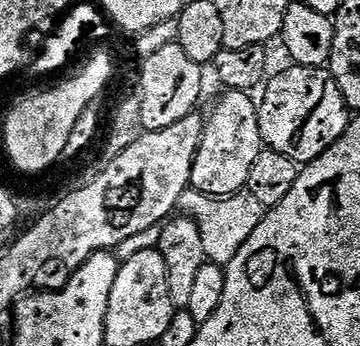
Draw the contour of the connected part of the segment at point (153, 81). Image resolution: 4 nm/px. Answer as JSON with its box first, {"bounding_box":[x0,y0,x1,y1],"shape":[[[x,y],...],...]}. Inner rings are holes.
{"bounding_box":[138,42,204,131],"shape":[[[175,42],[158,49],[150,58],[143,60],[140,71],[138,92],[142,99],[141,119],[145,131],[161,131],[174,121],[182,121],[197,110],[196,102],[200,99],[200,90],[204,87],[204,75],[201,64],[190,61],[186,53]]]}

